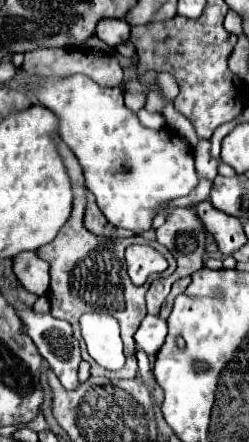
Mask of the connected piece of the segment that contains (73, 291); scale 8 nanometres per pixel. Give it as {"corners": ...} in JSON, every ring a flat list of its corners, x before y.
{"corners":[[55,135,55,145,57,151,63,159,63,165,67,169,67,175,71,179,71,187,73,187,73,211,71,217,67,219,67,223,61,227,61,231,57,233,57,237,43,245,37,253,41,259,45,259,49,263,49,275,51,275,51,289,47,293,47,299,51,303,51,315,65,319,73,325,75,337,83,343,83,337,79,333,79,317,87,311,87,309,95,309,95,307,105,307,105,311,109,315,113,315,119,325,121,325,121,339,125,343,125,365,119,371,107,371,103,367,99,367,87,353,85,343,81,345,81,355,85,361,89,361,91,365,91,375,99,375,99,377,107,377,107,379,133,379,137,375,137,359,135,359,135,341,133,335,139,327,139,323,143,321,143,317,147,315,145,311,145,293,147,293,147,283,137,287,131,283,129,275,127,275,127,265,125,265,125,249,131,243,147,243,147,239,135,235,129,239,109,239,109,237,99,237,99,235,91,235,85,227,83,227,83,211,85,211,85,179,81,173,81,167,75,159,75,155,71,153,71,149,61,141,59,135]]}

